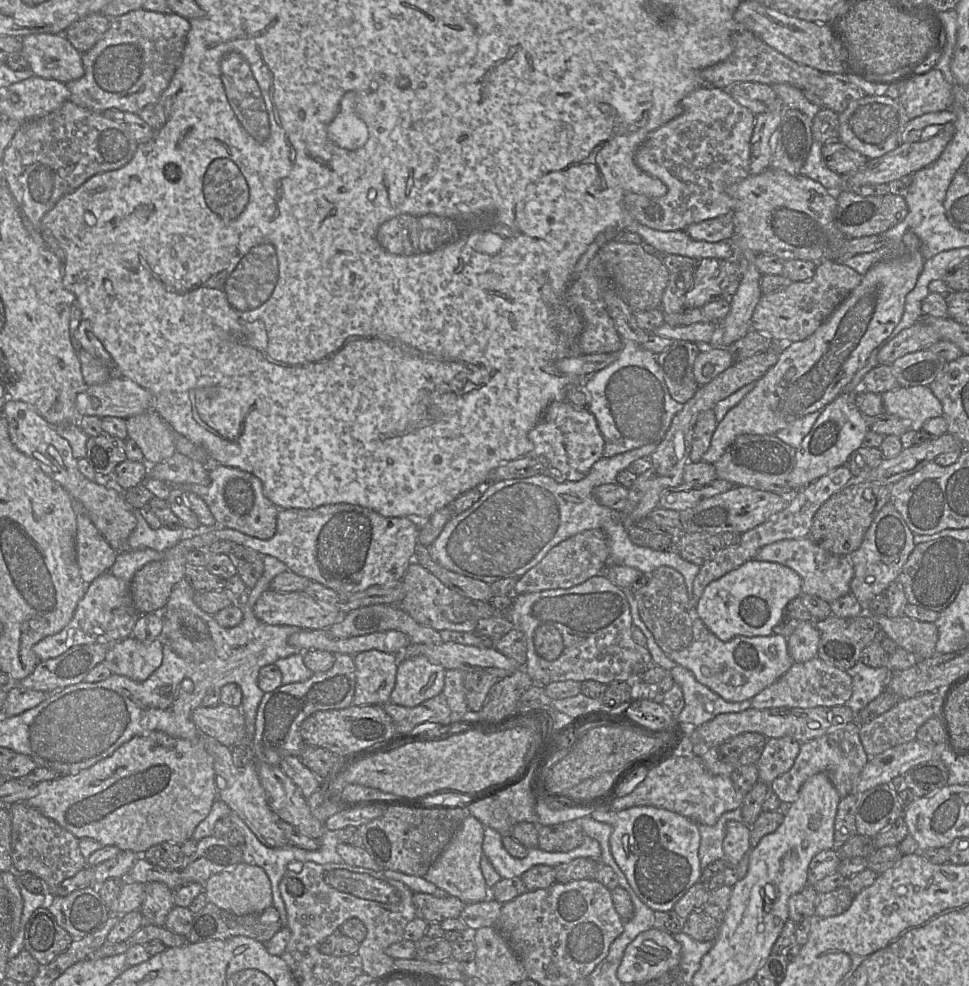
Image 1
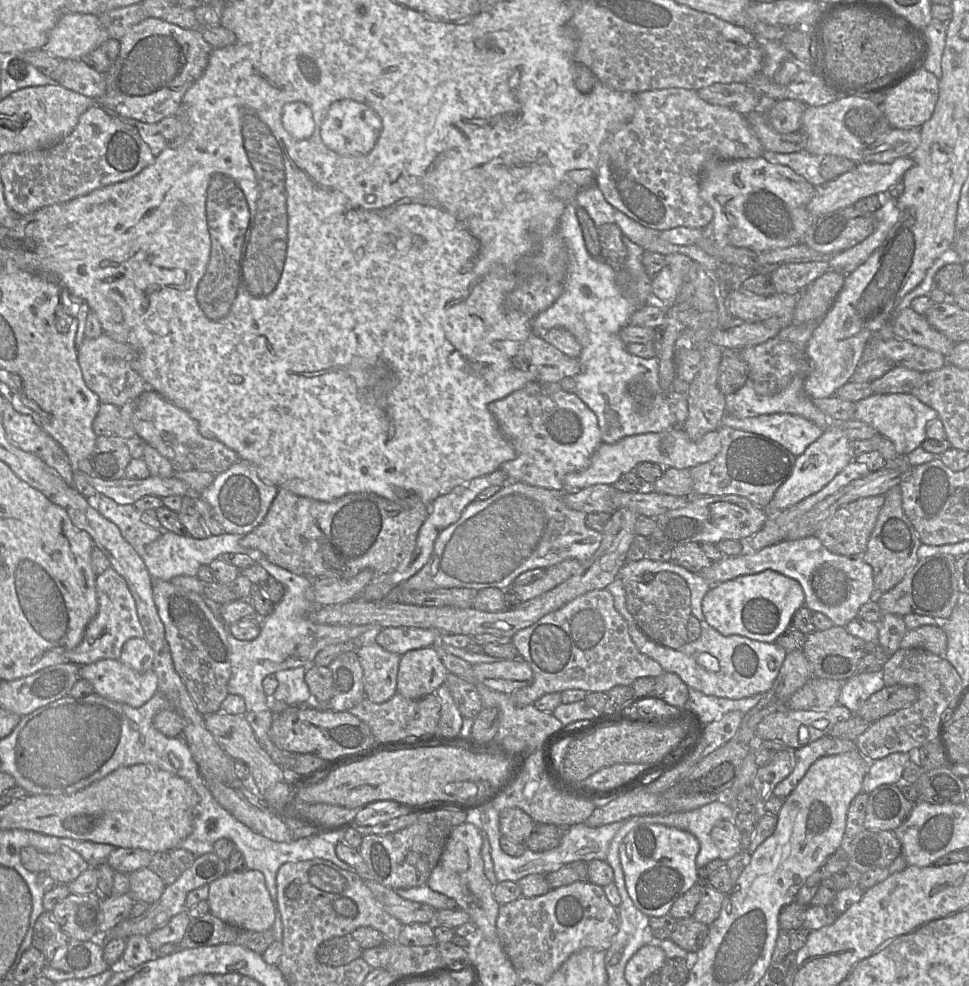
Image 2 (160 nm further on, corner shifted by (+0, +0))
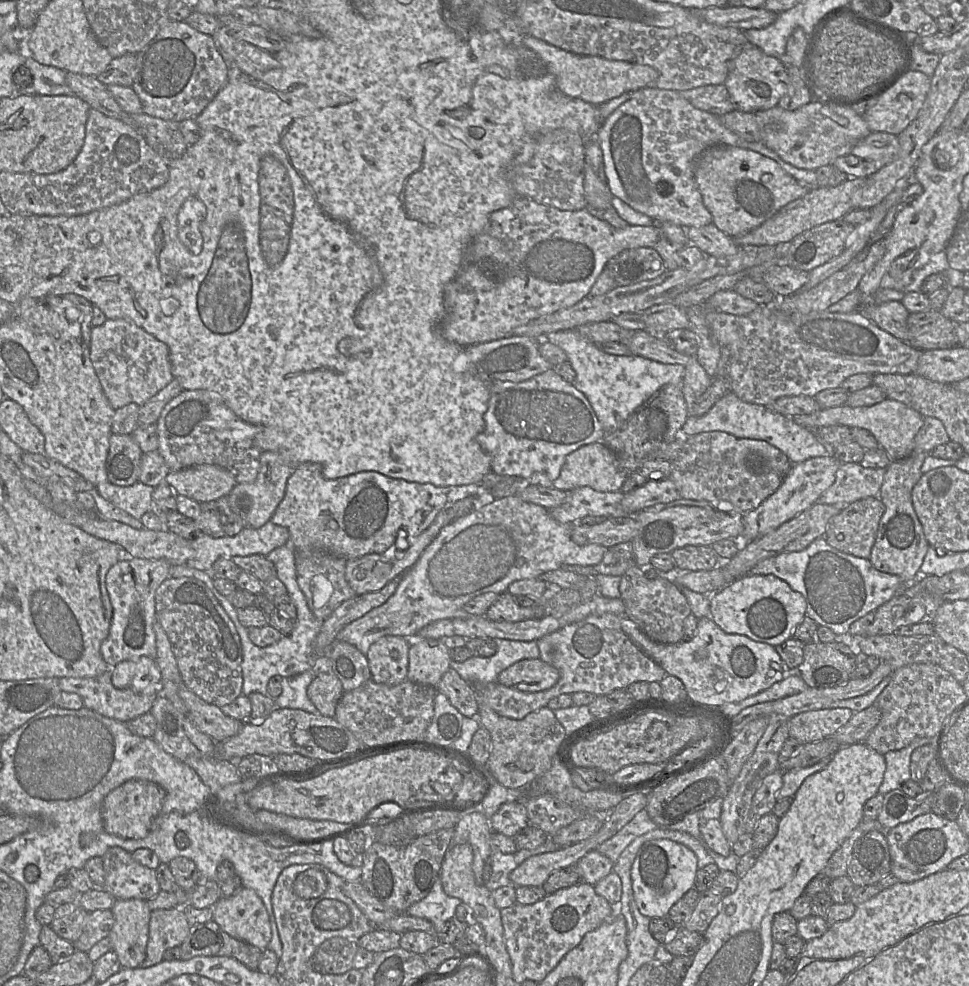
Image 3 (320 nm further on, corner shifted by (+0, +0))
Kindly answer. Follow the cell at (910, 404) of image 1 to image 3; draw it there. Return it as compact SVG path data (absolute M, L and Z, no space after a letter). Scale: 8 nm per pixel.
M885 398L872 406L850 407L843 404L791 418L797 424L811 430L833 425L866 429L876 438L879 447L886 451L891 461L905 458L915 452L915 436L924 422L924 416L919 412L890 398Z

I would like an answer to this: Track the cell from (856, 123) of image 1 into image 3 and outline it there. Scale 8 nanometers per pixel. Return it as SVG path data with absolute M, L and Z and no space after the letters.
M810 101L802 107L789 111L778 105L755 112L761 132L761 142L785 162L807 170L817 170L832 164L838 157L850 154L851 150L871 131L864 118L852 106Z

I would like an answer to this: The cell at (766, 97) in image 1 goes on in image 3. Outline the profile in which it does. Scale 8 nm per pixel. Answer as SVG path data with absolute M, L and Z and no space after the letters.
M724 84L705 85L679 92L695 108L717 116L722 116L735 109Z

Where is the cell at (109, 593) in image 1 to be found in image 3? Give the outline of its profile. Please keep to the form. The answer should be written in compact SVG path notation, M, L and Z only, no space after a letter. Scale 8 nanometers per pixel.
M125 557L114 564L106 574L106 588L113 608L110 630L107 638L100 647L104 661L112 668L125 660L134 660L146 656L156 658L156 636L154 624L157 622L155 608L155 593L161 583L171 577L173 565L166 560L141 559L135 557Z

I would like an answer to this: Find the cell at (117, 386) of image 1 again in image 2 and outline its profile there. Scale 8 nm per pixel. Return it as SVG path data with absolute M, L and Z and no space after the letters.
M146 389L136 398L133 423L136 435L167 458L174 471L198 470L217 475L240 460L234 450L220 441L202 436L197 422L185 410L152 389Z

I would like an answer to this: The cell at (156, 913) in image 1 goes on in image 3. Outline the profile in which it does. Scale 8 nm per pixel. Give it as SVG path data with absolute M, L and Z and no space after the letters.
M111 847L103 857L105 882L103 889L116 899L149 900L160 891L155 869L137 862L120 847Z

